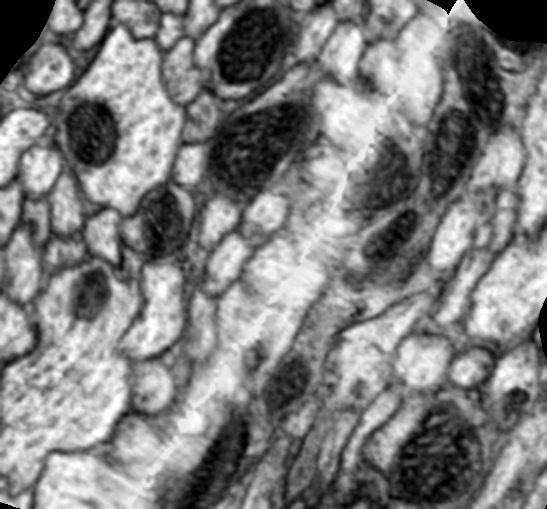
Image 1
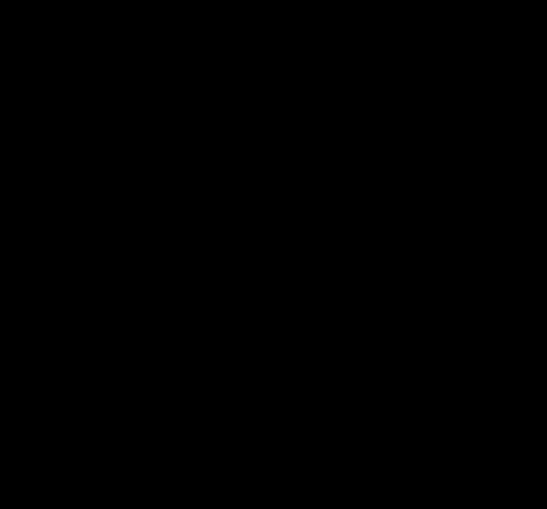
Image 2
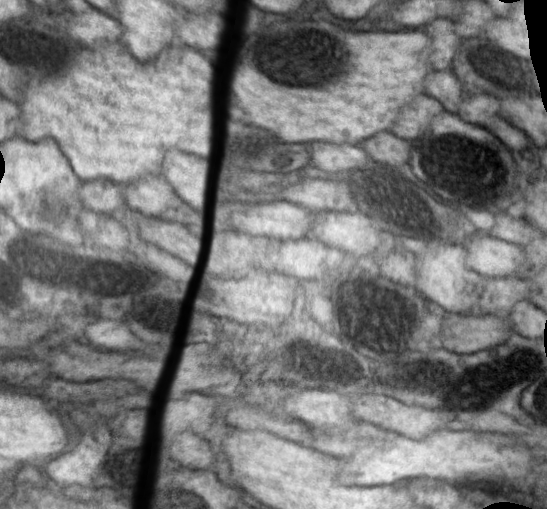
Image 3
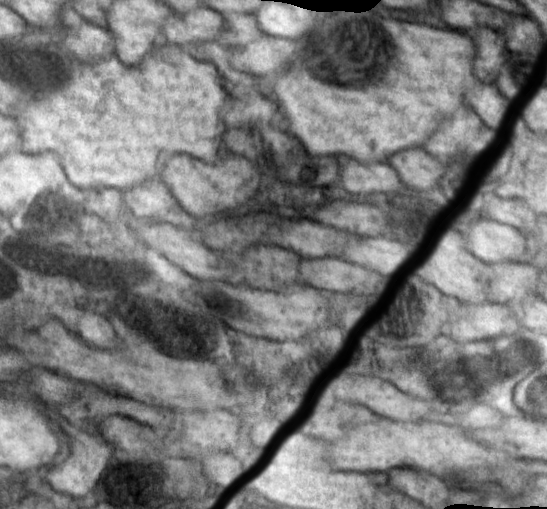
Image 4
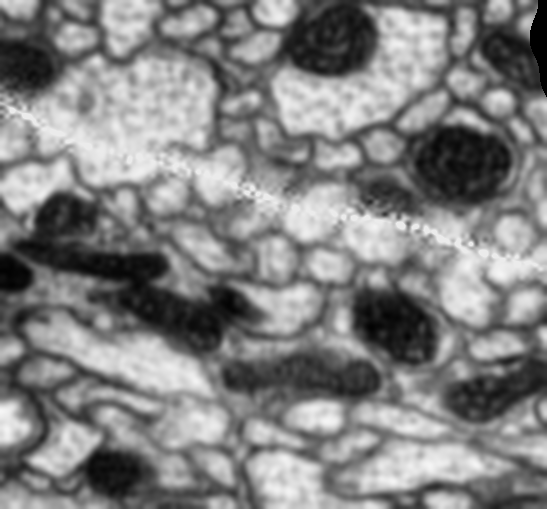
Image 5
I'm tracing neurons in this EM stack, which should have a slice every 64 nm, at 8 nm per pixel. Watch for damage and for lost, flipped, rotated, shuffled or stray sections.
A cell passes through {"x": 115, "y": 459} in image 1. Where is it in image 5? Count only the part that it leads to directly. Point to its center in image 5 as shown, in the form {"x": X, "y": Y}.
{"x": 126, "y": 206}

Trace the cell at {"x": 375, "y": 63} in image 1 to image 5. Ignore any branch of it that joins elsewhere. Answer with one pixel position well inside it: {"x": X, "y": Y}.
{"x": 527, "y": 308}

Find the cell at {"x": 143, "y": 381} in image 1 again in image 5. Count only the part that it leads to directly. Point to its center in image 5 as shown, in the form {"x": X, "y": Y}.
{"x": 169, "y": 200}

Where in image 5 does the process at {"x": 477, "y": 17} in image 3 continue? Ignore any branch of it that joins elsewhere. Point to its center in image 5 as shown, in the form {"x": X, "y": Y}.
{"x": 500, "y": 10}

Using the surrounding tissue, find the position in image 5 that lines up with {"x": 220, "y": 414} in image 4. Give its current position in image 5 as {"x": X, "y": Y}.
{"x": 222, "y": 413}

